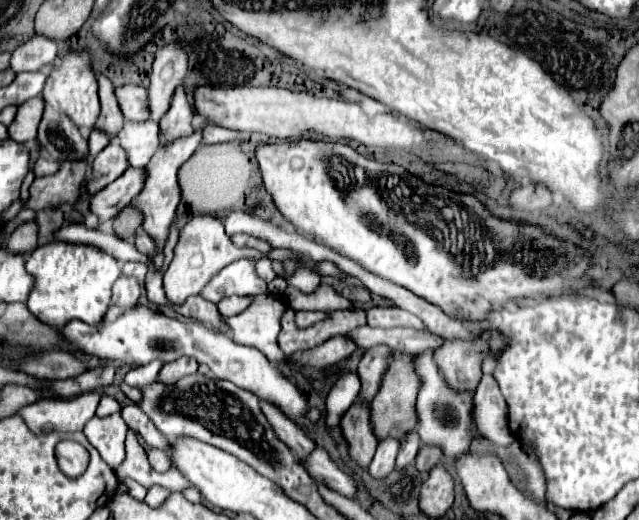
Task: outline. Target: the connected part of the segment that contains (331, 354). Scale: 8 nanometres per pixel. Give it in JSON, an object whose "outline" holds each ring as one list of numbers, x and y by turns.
{"outline":[[336,335,336,337,330,337,326,343,322,343,322,347,318,347,318,349,296,353,292,357,292,361,300,361,304,365,314,365,314,367,322,369,322,367,330,367,334,363,348,359,356,349,358,349,358,345,350,337]]}

